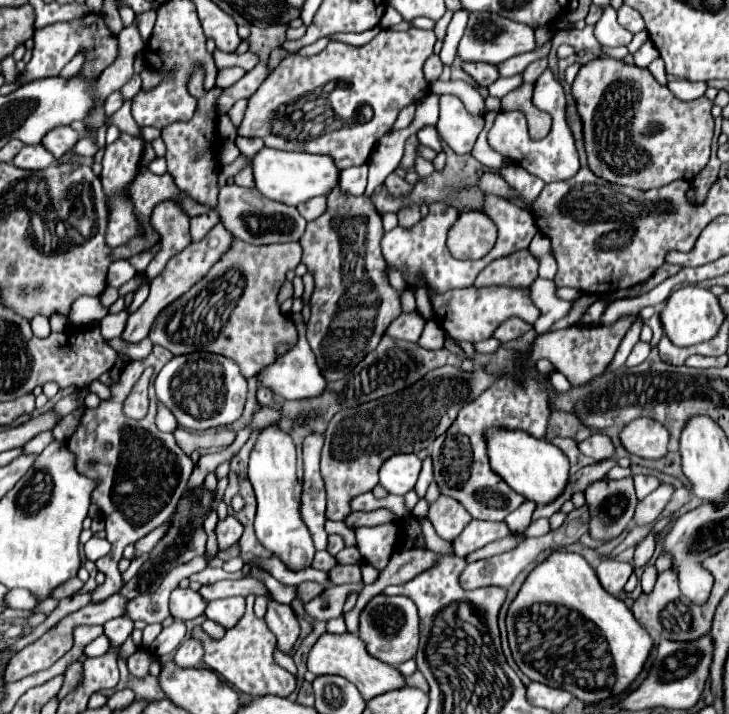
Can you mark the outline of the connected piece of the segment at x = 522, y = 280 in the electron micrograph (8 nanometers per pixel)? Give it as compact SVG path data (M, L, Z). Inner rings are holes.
M520 250L506 258L494 260L486 266L480 276L476 278L474 286L492 286L492 284L506 284L506 286L530 286L538 277L538 260L529 250Z

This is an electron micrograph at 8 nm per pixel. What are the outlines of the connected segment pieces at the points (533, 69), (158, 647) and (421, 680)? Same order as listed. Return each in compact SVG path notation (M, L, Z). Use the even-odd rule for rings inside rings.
M546 58L532 62L532 64L522 72L522 80L524 80L524 82L536 82L536 78L546 70L546 66L548 66Z
M174 622L172 626L168 626L168 628L164 628L160 634L158 634L158 638L152 642L152 652L160 658L160 656L166 656L166 654L170 654L170 652L174 652L178 646L180 646L180 642L184 640L184 636L186 636L186 626L184 626L184 622Z
M416 671L413 675L406 677L406 684L411 687L419 688L423 692L429 692L429 685L420 671Z

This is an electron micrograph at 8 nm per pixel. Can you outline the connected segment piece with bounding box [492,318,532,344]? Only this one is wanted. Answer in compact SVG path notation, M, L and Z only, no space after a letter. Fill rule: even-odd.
M510 318L508 322L502 322L502 324L498 326L498 330L492 334L492 338L500 340L502 344L506 344L506 342L522 336L522 334L528 332L528 330L532 330L530 324L526 324L526 322L520 320L520 318Z

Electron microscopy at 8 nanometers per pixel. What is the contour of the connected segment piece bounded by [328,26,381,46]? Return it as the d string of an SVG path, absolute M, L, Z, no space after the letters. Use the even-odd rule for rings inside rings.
M376 26L370 30L367 30L363 33L336 33L333 35L328 36L330 40L336 40L336 42L343 42L353 46L362 46L367 44L380 32L381 27Z

